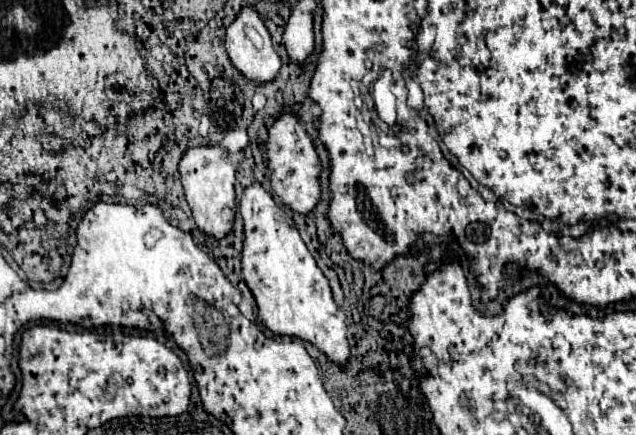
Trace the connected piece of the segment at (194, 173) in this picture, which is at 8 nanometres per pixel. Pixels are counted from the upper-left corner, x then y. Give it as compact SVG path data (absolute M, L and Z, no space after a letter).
M219 145L189 147L179 161L181 183L185 189L187 203L193 211L193 219L201 231L217 239L225 237L233 227L235 217L235 167L227 159L227 151Z

